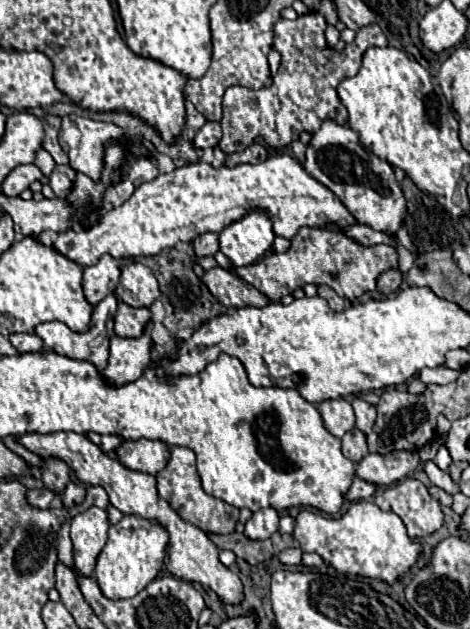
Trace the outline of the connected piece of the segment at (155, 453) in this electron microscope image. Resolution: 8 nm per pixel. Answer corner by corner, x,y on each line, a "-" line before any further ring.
124,440
116,456
118,462
130,470
158,474
170,460
170,448
162,440

